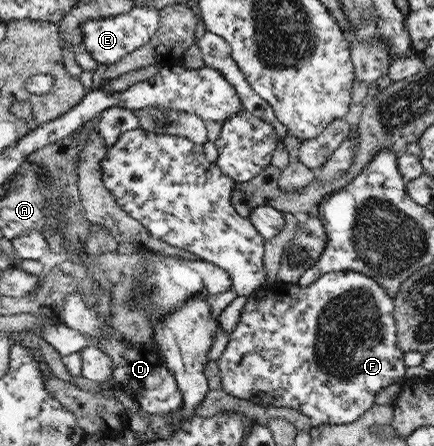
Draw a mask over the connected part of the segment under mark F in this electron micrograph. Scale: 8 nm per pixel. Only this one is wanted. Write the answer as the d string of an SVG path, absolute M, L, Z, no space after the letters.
M344 271L325 273L315 283L301 287L297 283L287 284L273 282L266 287L259 288L248 296L248 302L243 306L238 324L230 334L226 350L217 359L221 386L230 396L247 400L257 405L275 406L276 408L291 408L305 414L315 426L347 425L364 415L372 408L378 393L388 385L402 379L408 366L404 362L404 351L396 344L395 301L388 291L375 279L367 274Z

